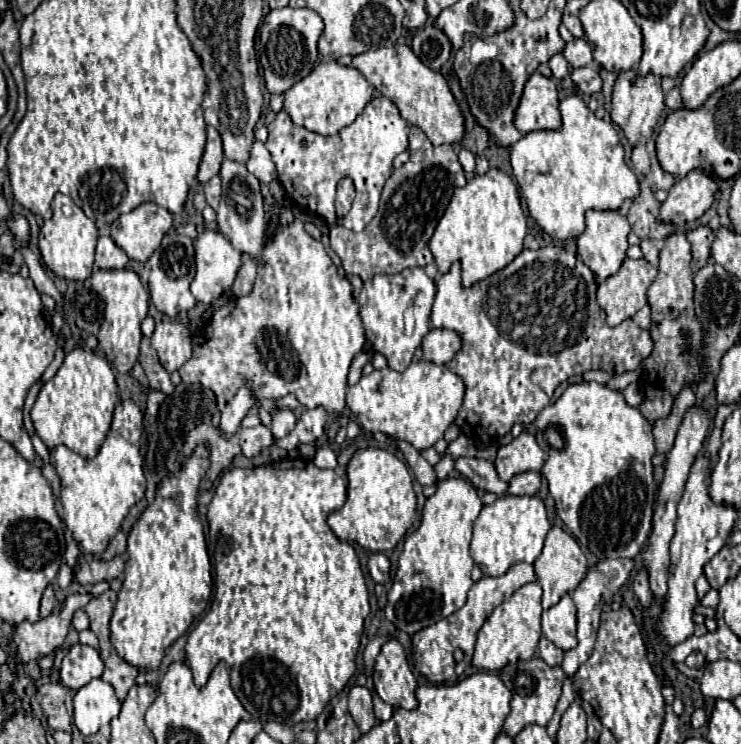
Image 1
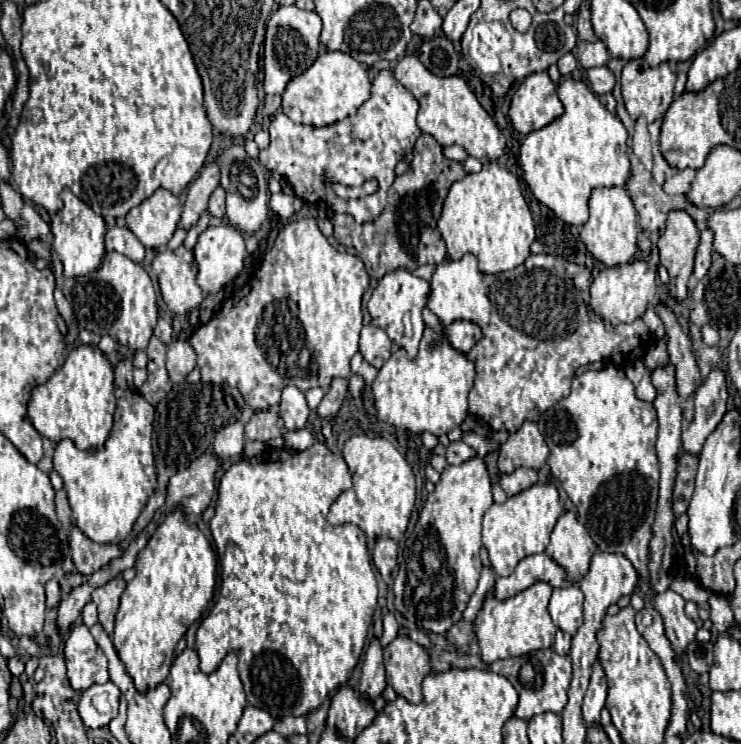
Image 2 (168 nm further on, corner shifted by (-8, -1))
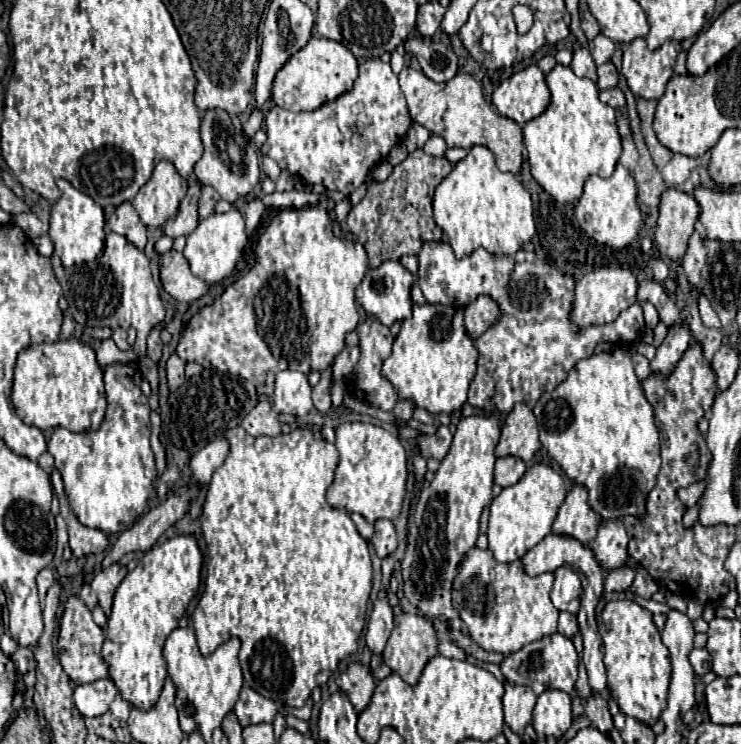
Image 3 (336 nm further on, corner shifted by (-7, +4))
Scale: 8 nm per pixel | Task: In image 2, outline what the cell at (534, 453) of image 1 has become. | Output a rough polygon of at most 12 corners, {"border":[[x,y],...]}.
{"border":[[534,421],[500,447],[498,469],[540,469],[550,449]]}

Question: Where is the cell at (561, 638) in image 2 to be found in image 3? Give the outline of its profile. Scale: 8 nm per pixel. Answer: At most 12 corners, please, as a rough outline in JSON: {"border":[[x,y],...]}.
{"border":[[559,614],[559,634],[573,638],[579,632],[577,618]]}

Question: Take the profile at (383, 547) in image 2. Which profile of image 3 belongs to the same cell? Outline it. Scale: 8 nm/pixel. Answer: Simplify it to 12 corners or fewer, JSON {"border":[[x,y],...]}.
{"border":[[375,522],[371,538],[379,558],[393,554],[399,544],[393,522]]}

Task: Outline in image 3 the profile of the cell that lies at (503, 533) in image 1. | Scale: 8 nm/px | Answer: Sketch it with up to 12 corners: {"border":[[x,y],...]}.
{"border":[[537,464],[493,498],[489,550],[515,562],[549,532],[563,478]]}

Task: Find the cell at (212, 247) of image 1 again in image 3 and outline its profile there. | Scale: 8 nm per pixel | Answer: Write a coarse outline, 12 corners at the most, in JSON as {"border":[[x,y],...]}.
{"border":[[239,210],[199,220],[185,258],[207,284],[231,276],[247,244]]}

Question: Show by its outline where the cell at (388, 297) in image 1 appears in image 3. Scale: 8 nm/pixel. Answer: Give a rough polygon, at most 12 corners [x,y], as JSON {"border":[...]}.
{"border":[[401,262],[367,272],[357,302],[385,326],[413,312],[417,278]]}

